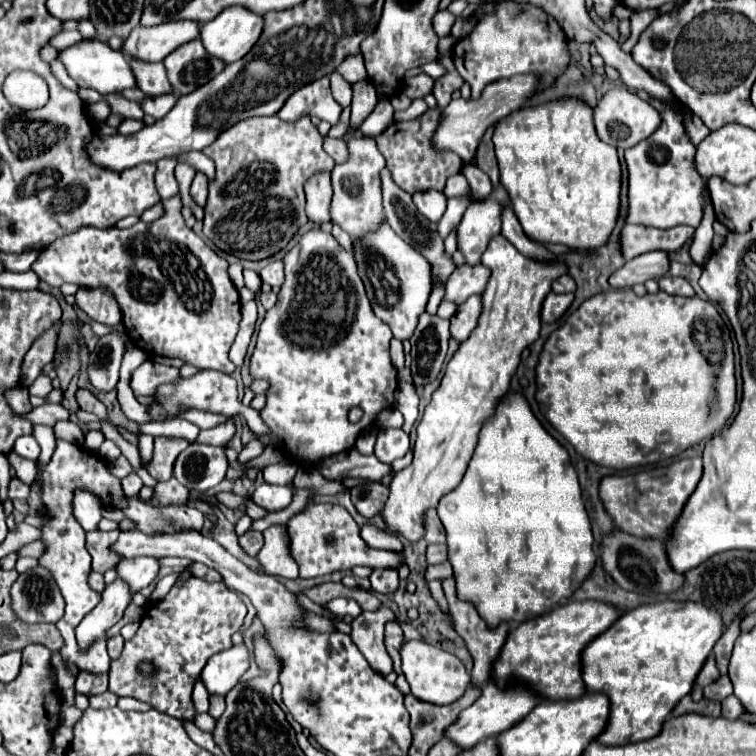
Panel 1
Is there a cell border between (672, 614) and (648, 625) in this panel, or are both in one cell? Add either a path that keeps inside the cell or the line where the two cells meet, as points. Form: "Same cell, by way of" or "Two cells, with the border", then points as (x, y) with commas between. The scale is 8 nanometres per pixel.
Same cell, by way of (659, 623)

